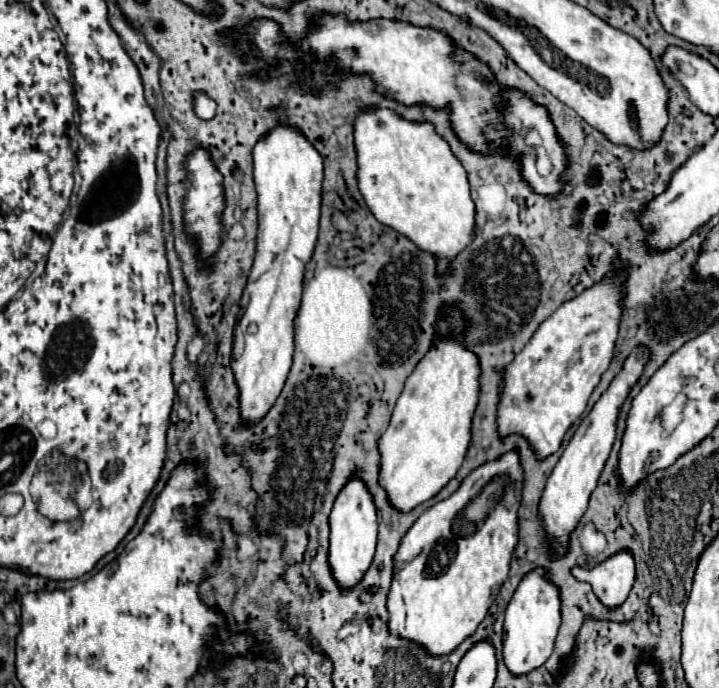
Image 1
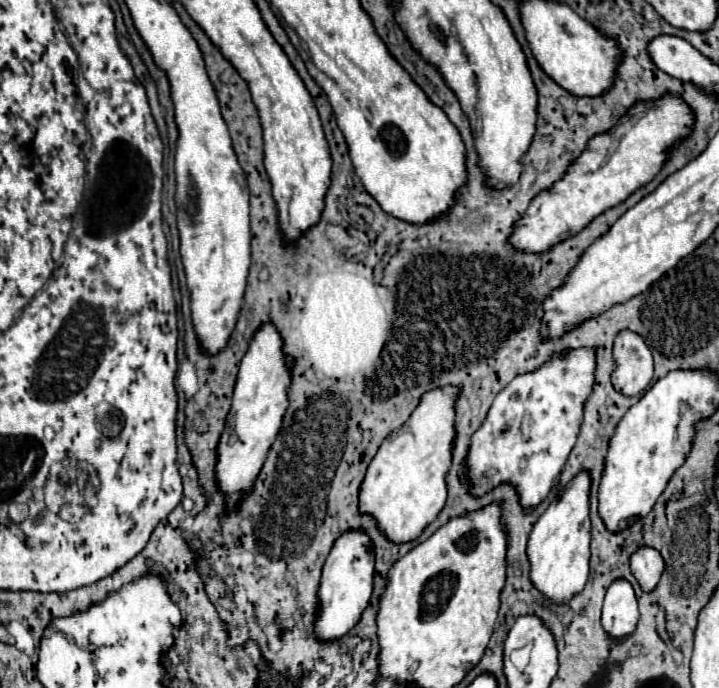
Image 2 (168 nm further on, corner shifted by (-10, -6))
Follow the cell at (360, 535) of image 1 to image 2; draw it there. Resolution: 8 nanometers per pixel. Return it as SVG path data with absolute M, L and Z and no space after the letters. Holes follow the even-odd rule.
M362 527L350 529L336 539L324 563L322 583L318 591L320 615L318 615L316 631L320 639L340 639L342 635L346 635L346 631L350 631L358 623L362 611L366 609L374 587L374 563L376 563L370 541L372 539Z

